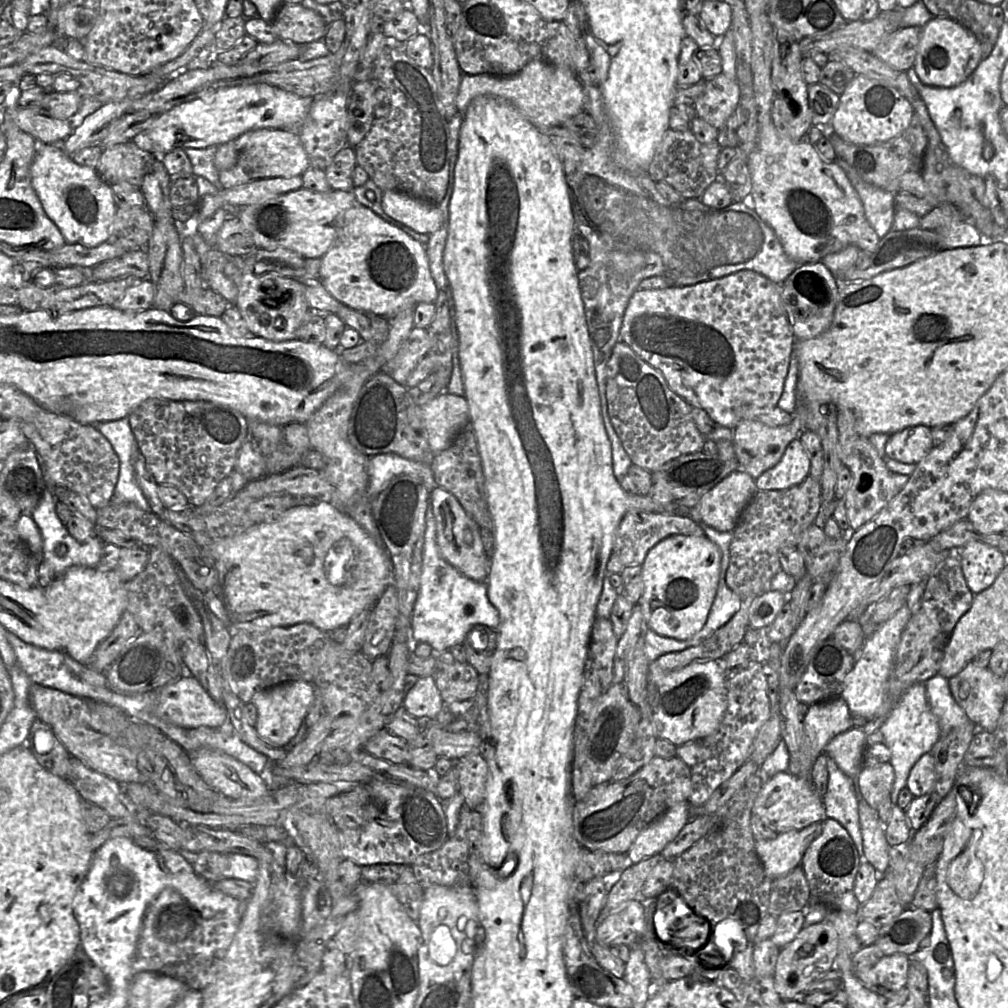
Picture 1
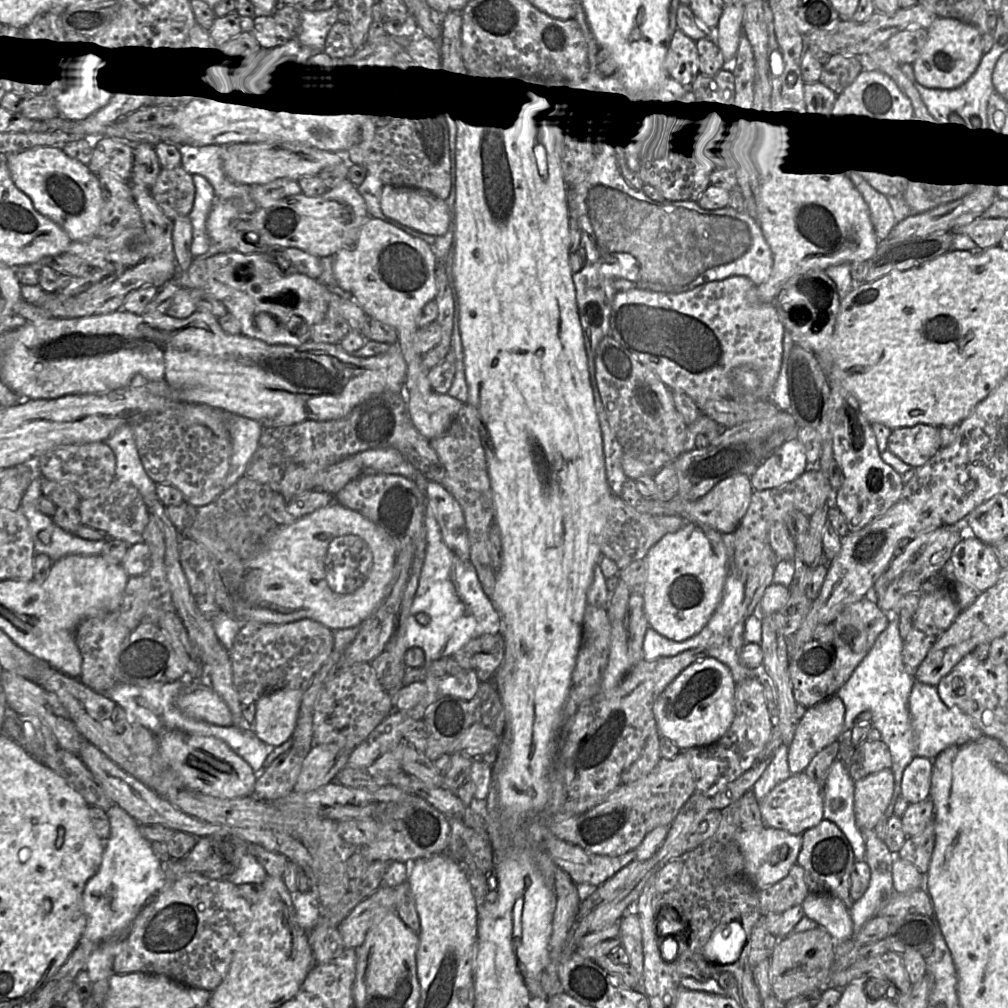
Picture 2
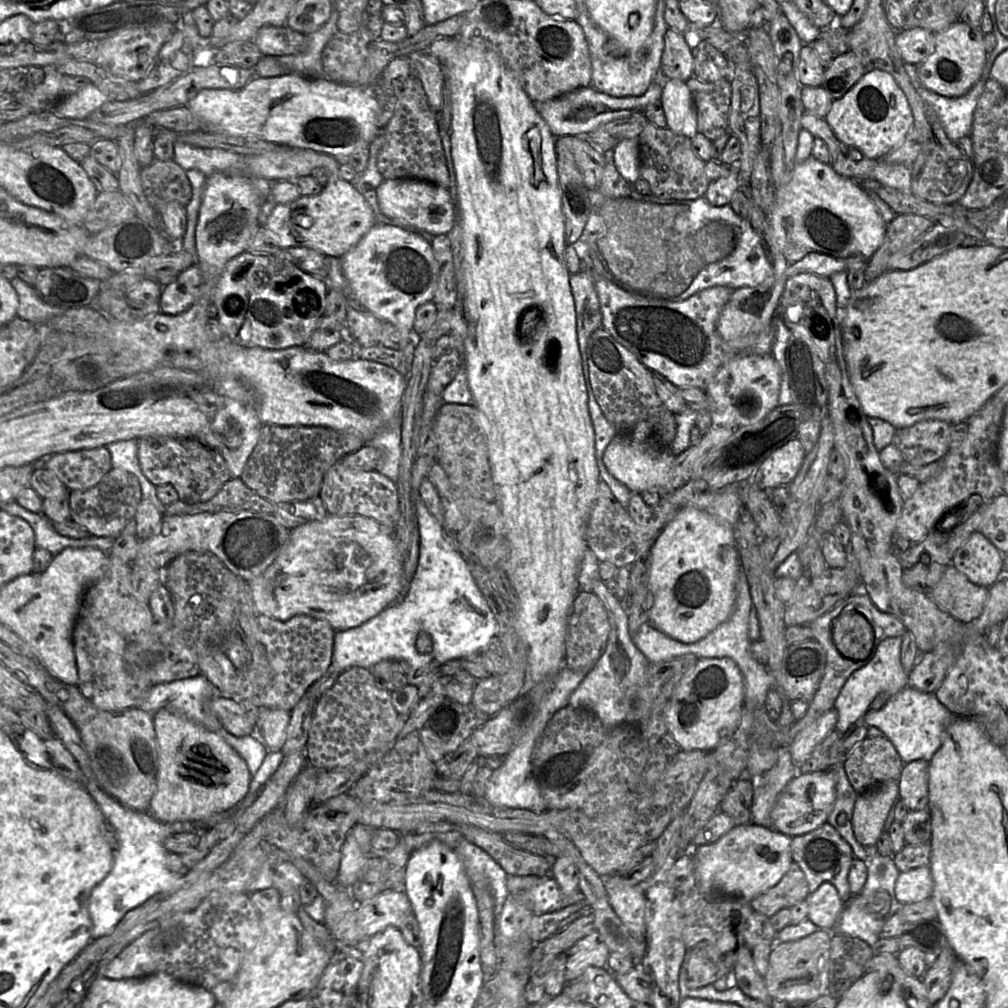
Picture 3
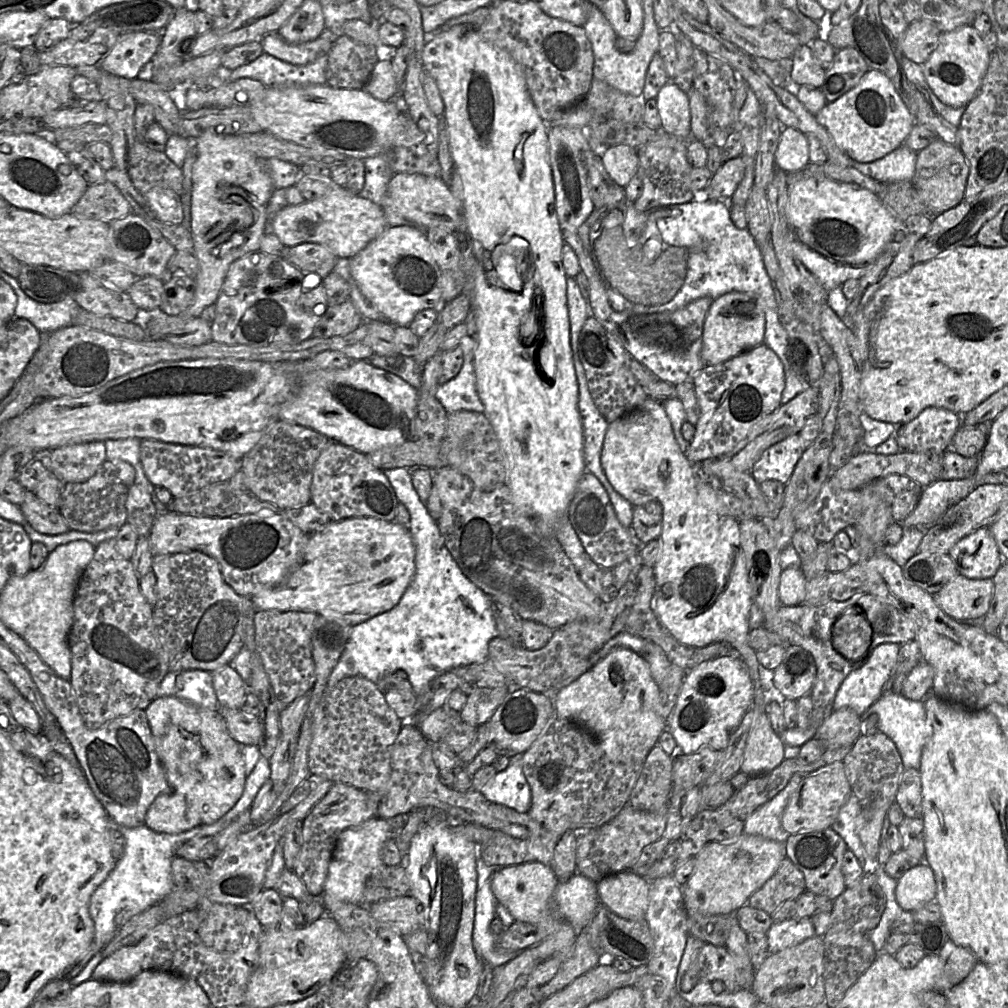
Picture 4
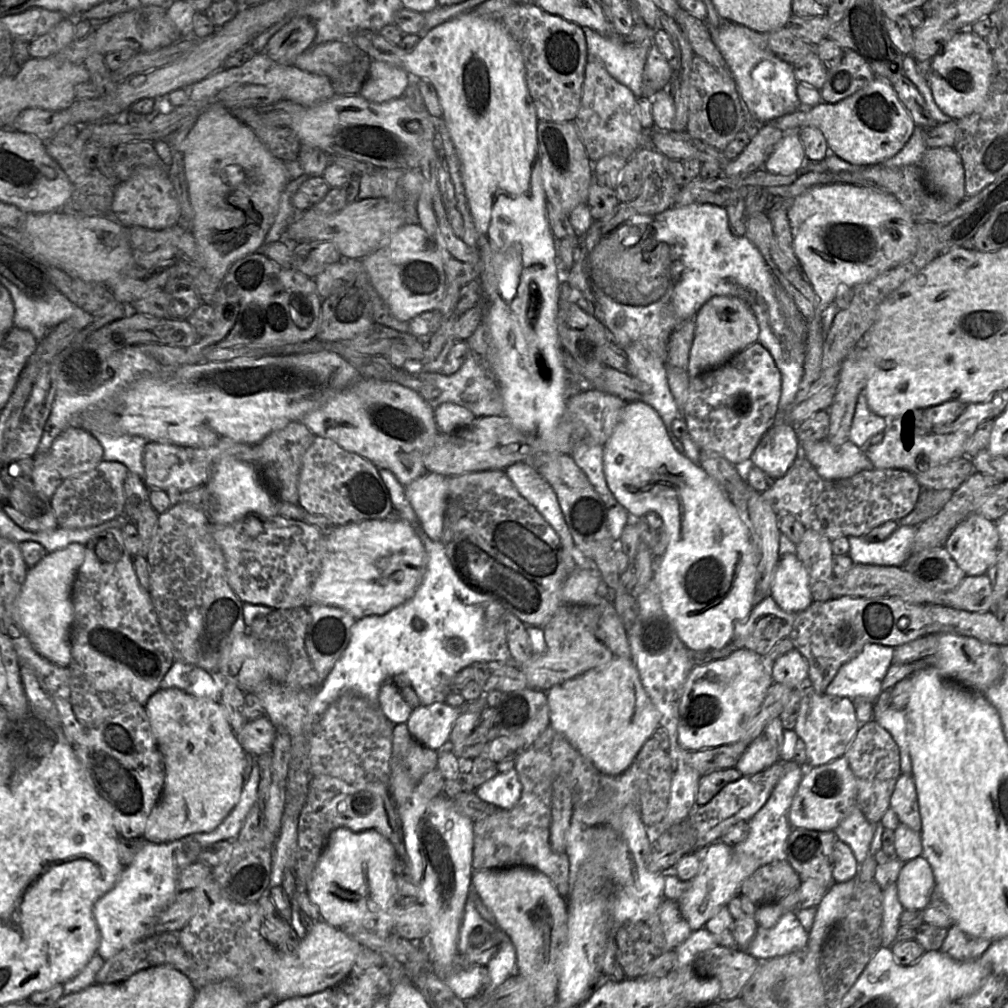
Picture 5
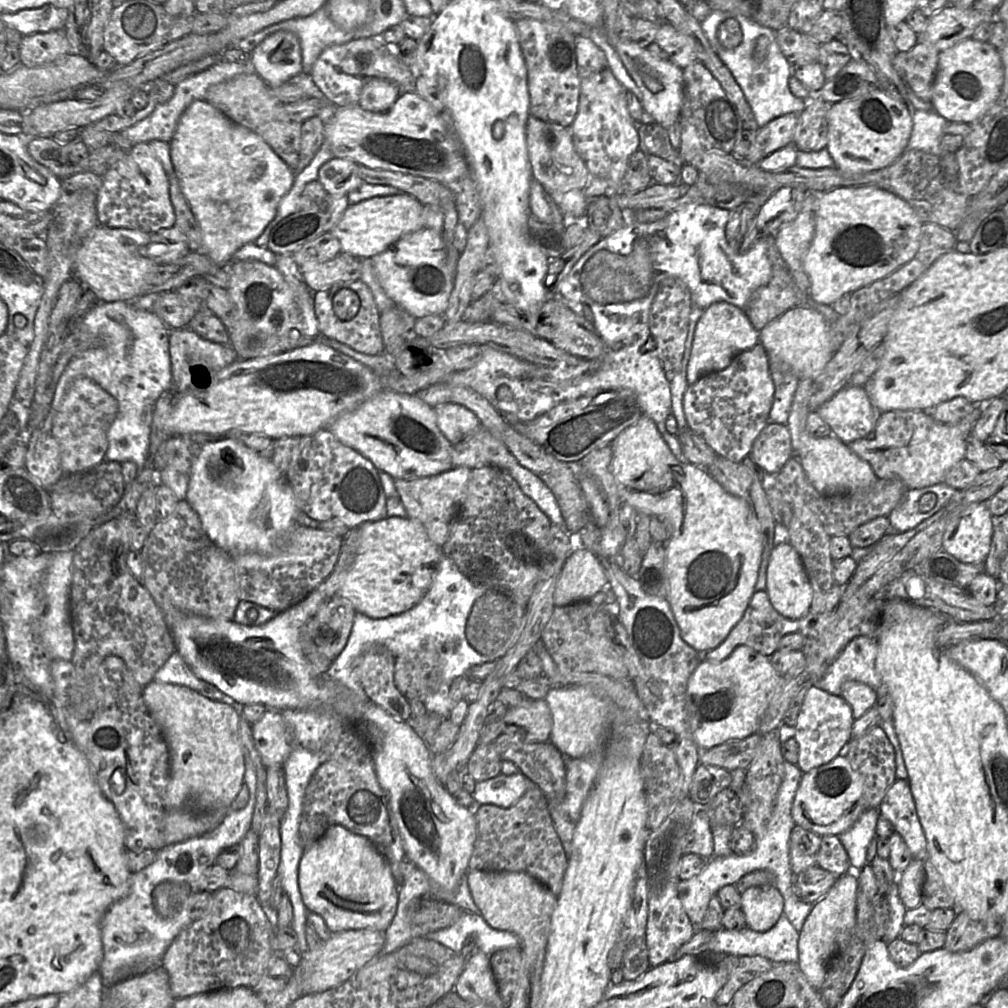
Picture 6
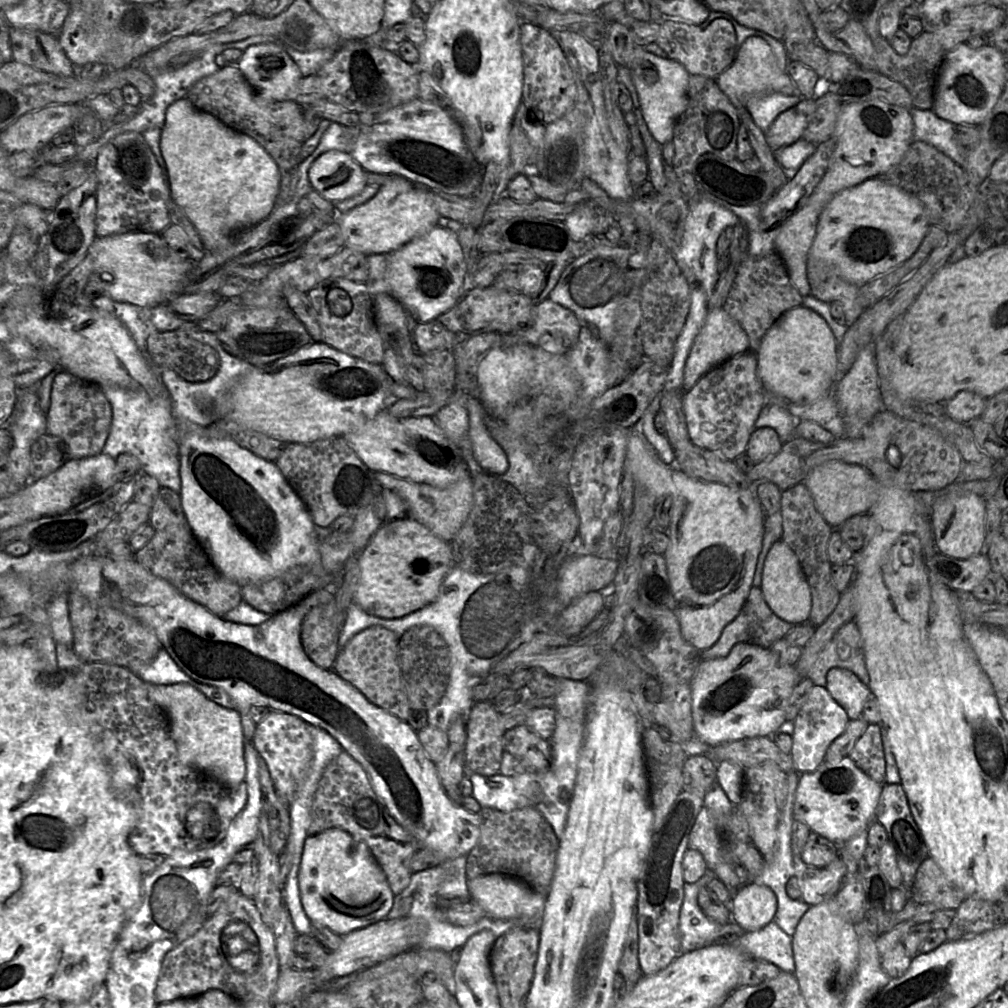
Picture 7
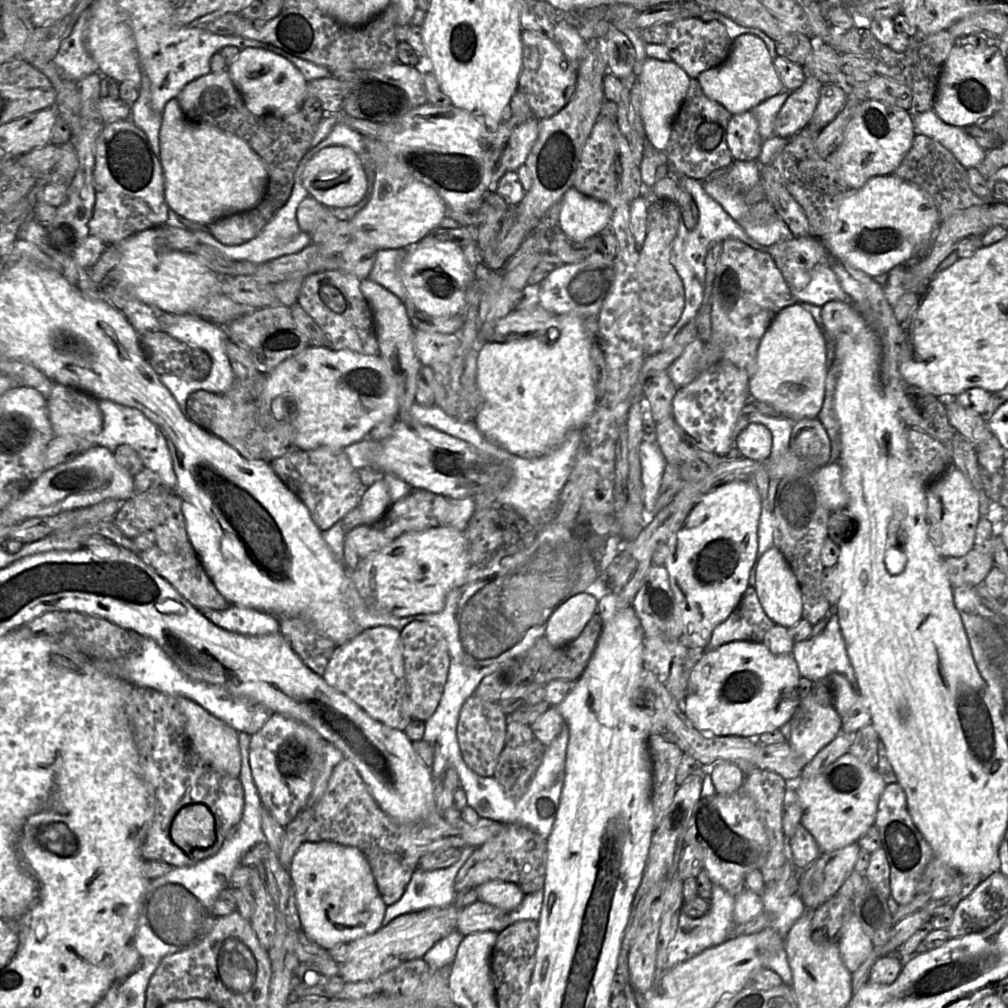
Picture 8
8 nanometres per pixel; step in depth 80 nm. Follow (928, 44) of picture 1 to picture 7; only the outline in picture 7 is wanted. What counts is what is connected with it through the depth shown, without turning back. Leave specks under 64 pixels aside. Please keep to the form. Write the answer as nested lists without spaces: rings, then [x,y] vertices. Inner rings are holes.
[[[960,43],[947,52],[936,82],[933,111],[953,124],[981,123],[997,103],[1006,81],[1005,54],[993,44],[972,48]]]

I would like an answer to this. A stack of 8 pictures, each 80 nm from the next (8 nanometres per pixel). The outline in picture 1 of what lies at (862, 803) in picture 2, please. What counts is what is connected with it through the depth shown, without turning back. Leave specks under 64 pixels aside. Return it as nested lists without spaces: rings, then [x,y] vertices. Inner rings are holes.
[[[889,762],[863,768],[857,776],[860,797],[877,809],[885,798],[891,798],[894,777],[894,770]]]

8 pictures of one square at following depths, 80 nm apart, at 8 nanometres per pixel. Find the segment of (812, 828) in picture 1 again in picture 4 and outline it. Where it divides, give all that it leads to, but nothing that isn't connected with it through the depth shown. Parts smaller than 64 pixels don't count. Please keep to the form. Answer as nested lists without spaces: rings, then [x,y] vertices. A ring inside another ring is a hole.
[[[742,833],[732,841],[709,842],[694,858],[693,874],[682,887],[686,912],[717,915],[746,905],[749,897],[776,872],[786,854],[784,843]]]

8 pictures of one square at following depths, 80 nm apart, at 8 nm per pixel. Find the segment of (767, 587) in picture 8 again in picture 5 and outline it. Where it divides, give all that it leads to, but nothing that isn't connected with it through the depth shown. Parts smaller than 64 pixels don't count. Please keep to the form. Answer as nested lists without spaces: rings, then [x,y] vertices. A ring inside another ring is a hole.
[[[785,554],[774,572],[769,596],[784,611],[798,613],[813,602],[809,575],[796,554]]]

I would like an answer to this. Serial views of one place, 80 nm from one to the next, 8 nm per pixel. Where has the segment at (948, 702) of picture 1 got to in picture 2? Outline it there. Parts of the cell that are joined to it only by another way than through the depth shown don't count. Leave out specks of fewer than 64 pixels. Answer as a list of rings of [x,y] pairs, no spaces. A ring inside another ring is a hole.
[[[915,681],[909,696],[908,709],[915,737],[916,757],[934,760],[947,747],[976,741],[984,735],[973,718],[943,703],[937,686]]]

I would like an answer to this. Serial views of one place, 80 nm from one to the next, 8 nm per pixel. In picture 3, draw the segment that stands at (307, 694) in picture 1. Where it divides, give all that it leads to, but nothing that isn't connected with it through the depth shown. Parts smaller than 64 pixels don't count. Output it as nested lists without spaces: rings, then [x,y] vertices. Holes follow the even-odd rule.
[[[259,707],[254,735],[268,750],[280,750],[286,741],[291,711]]]

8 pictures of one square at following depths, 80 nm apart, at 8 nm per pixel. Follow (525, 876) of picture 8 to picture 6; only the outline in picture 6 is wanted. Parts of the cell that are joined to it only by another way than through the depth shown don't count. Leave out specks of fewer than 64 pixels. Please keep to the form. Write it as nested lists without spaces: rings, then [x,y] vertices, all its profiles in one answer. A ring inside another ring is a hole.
[[[529,780],[525,793],[509,808],[484,804],[469,809],[476,820],[476,839],[468,871],[525,872],[554,895],[559,895],[567,868],[567,855],[552,824],[547,798],[535,783]]]

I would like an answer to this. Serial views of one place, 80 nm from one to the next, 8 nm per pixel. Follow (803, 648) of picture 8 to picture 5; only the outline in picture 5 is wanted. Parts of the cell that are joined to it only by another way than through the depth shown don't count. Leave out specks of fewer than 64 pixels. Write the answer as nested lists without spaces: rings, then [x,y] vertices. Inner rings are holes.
[[[866,644],[855,658],[839,669],[826,694],[874,702],[881,693],[882,680],[893,664],[894,651],[895,648],[888,645]]]

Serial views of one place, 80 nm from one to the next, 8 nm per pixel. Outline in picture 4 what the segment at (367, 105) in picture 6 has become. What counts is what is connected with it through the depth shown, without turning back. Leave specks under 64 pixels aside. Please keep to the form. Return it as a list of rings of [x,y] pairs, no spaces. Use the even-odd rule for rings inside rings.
[[[379,60],[376,63],[364,89],[381,101],[392,100],[401,92],[401,85],[396,80],[389,60]]]

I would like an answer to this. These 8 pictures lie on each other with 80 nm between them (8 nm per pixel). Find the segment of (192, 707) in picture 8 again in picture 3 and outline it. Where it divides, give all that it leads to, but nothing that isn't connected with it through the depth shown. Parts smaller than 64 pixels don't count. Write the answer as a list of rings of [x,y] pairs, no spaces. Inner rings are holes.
[[[161,708],[153,716],[157,746],[158,770],[156,790],[148,813],[162,823],[197,823],[226,812],[239,803],[248,793],[252,775],[245,760],[221,736],[197,724],[191,719],[167,708]]]

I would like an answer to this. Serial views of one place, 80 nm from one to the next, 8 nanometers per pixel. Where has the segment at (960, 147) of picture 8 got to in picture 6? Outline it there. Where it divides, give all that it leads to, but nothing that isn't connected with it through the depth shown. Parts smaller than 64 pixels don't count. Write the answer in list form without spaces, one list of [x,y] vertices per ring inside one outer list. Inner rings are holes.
[[[933,109],[916,110],[906,151],[915,149],[937,156],[943,155],[945,151],[941,148],[941,134],[948,122],[951,121],[947,121]]]

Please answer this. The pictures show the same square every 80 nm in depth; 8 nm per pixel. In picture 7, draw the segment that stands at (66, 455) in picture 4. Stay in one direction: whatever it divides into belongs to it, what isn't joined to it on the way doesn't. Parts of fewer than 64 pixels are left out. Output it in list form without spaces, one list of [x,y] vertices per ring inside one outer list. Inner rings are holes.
[[[56,371],[46,418],[47,433],[65,442],[69,459],[81,459],[103,452],[111,426],[112,407],[99,386],[66,371]]]

